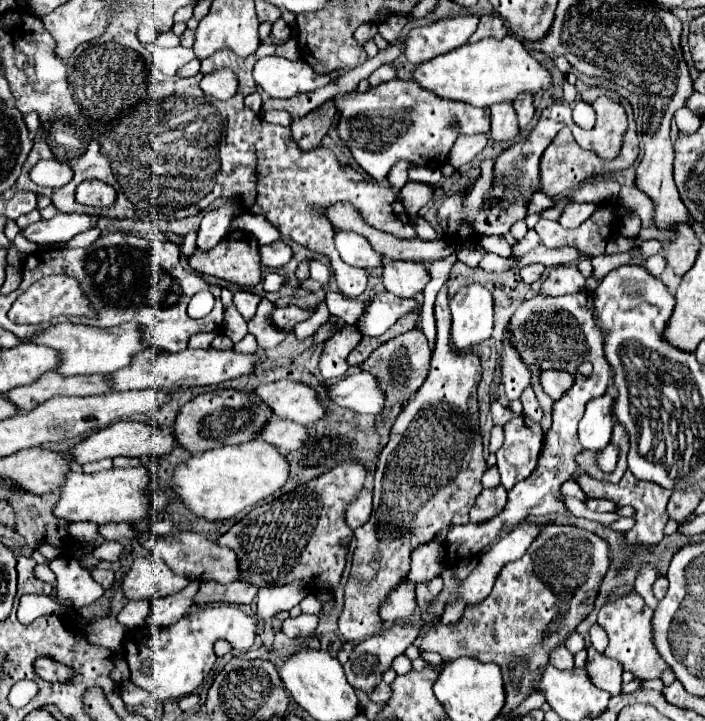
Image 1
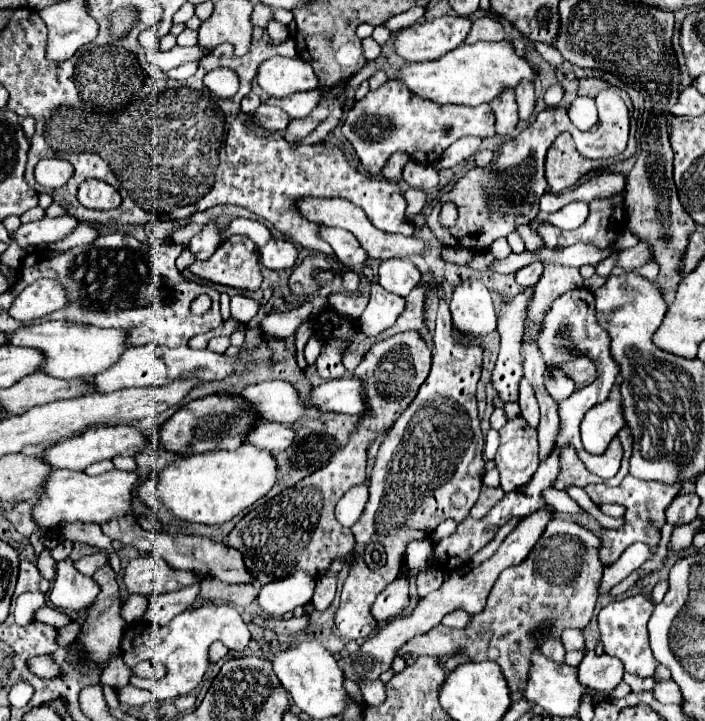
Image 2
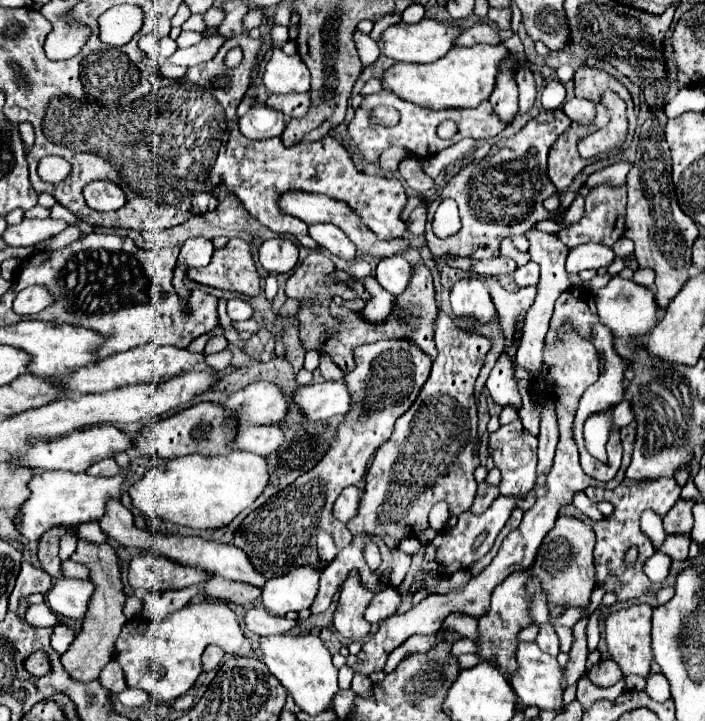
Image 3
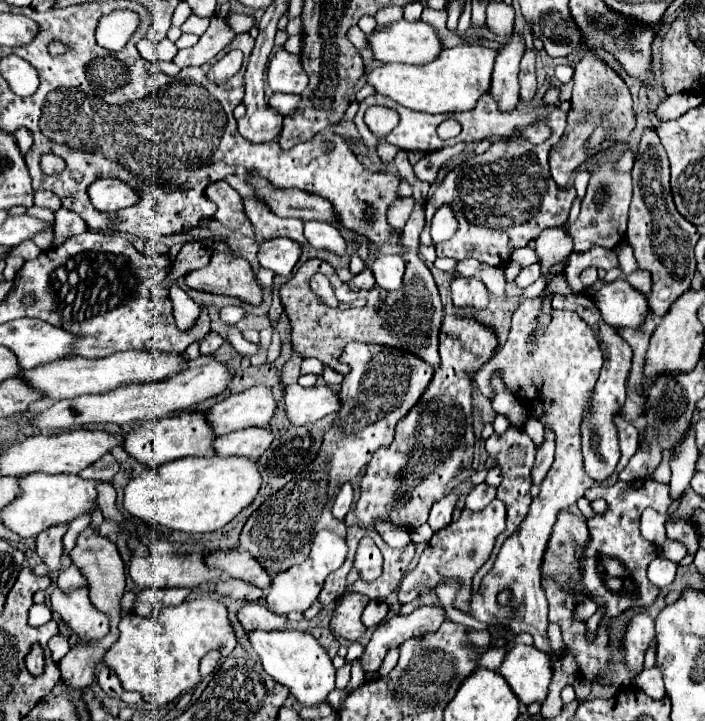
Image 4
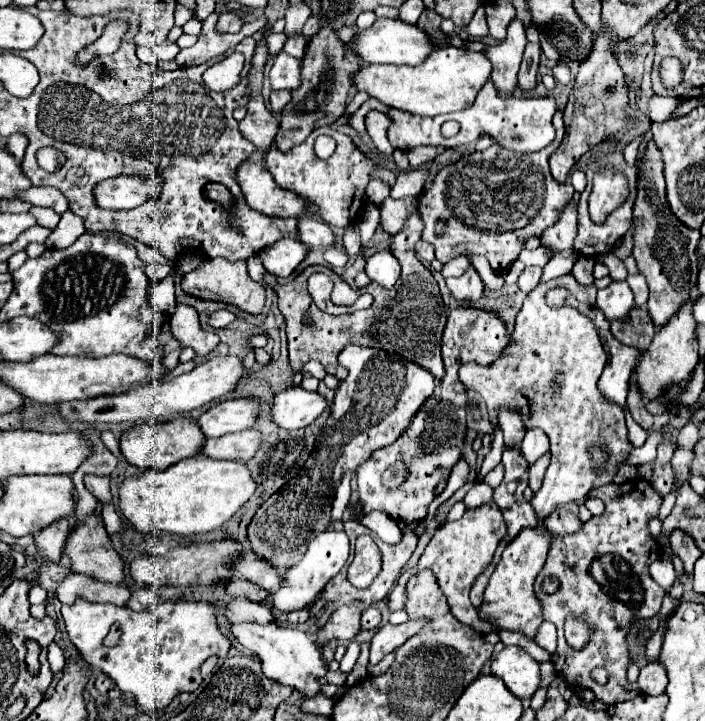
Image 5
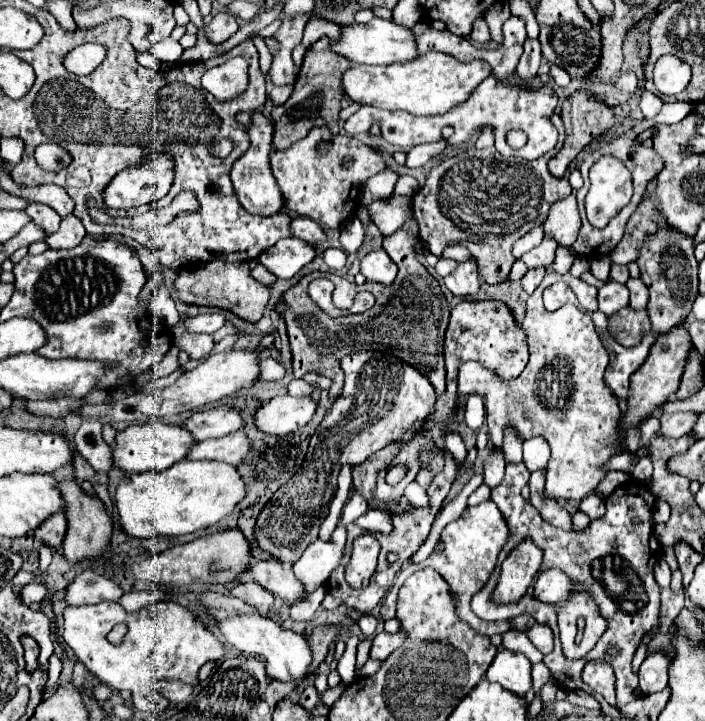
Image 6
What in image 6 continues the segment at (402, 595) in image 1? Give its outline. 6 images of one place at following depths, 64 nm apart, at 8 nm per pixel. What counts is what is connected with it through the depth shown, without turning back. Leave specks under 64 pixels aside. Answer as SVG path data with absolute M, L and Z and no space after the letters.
M360 614L358 626L360 626L360 630L362 630L366 636L370 636L370 634L374 634L376 628L378 628L378 618L376 618L374 614Z

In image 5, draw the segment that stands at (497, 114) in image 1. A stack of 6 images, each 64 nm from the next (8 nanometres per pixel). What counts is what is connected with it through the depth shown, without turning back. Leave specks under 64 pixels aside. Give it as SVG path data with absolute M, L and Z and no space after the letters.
M514 20L508 26L506 40L486 50L494 66L492 82L502 98L514 96L514 90L518 86L518 68L520 68L524 48L526 48L526 30L520 20Z

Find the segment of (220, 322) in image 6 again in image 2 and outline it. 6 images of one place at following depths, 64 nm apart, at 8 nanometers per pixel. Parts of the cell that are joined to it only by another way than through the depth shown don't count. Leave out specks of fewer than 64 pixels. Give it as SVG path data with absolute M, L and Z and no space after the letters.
M236 294L236 296L232 296L232 300L230 300L230 310L232 310L232 316L234 316L238 322L248 324L248 322L256 316L256 312L258 312L258 302L252 300L252 298L248 298L248 296Z

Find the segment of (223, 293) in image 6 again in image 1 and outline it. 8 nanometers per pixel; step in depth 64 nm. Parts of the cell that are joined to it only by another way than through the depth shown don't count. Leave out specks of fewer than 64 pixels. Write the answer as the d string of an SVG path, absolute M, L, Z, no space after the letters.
M230 232L226 238L222 238L214 248L210 250L202 250L196 248L194 254L188 258L190 266L200 272L200 274L210 274L210 276L218 276L222 280L240 284L240 286L254 286L262 280L262 272L260 272L260 256L258 256L258 242L254 238L250 238L248 234L240 234L240 232Z

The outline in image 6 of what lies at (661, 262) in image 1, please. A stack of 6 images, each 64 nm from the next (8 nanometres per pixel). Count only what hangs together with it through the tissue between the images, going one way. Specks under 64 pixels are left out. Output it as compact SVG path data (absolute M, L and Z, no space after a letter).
M630 278L626 282L626 286L630 288L630 306L634 310L642 310L648 304L648 288L640 278Z

